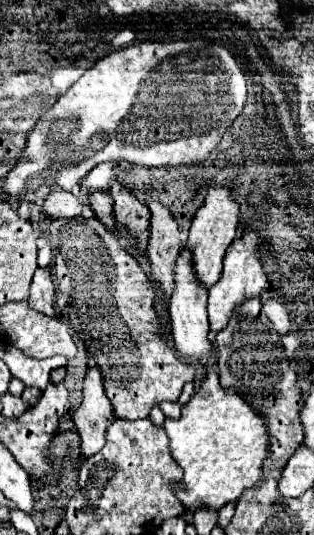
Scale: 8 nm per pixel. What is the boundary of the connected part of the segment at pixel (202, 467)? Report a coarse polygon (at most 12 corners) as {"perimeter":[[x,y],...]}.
{"perimeter":[[222,389],[200,391],[166,419],[188,511],[218,511],[260,479],[262,417]]}

